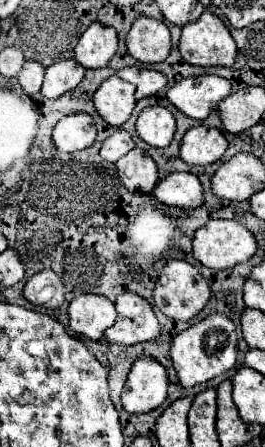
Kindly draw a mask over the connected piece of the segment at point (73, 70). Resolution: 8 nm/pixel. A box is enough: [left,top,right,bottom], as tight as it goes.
[41,60,85,98]

